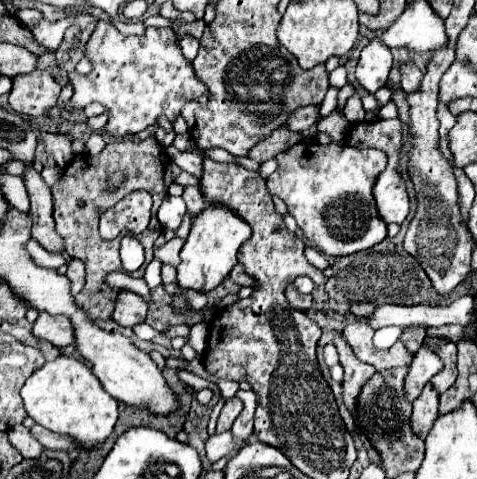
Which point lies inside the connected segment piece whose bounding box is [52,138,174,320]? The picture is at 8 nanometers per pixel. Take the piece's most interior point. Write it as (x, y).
(82, 194)

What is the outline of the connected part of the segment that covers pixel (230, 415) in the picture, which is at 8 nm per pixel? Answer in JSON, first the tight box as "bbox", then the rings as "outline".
{"bbox":[216,396,244,432],"outline":[[[234,396],[234,398],[226,400],[226,404],[224,404],[222,412],[220,412],[220,418],[218,418],[216,432],[226,432],[226,430],[230,430],[230,426],[234,424],[234,420],[236,420],[238,414],[242,412],[242,408],[244,408],[244,404],[242,404],[240,398]]]}

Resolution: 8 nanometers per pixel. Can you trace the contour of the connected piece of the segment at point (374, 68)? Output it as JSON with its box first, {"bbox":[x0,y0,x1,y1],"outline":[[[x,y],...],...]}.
{"bbox":[356,36,392,94],"outline":[[[374,36],[360,52],[356,80],[370,94],[376,94],[376,90],[380,90],[386,84],[390,68],[392,68],[392,52],[390,48],[386,48],[386,44],[382,44],[378,36]]]}

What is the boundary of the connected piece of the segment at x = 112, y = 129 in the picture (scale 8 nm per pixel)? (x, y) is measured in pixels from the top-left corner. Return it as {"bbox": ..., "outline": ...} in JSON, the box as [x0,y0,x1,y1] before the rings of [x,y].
{"bbox":[68,20,208,136],"outline":[[[100,20],[86,44],[84,56],[92,62],[92,72],[86,76],[78,76],[78,74],[68,76],[74,86],[74,96],[72,96],[70,104],[72,104],[72,108],[78,108],[78,110],[92,102],[106,106],[108,124],[104,130],[112,136],[138,134],[140,130],[146,130],[148,126],[156,126],[160,116],[174,122],[180,116],[182,106],[190,100],[198,100],[198,104],[202,104],[202,106],[208,104],[206,84],[202,84],[202,80],[198,80],[198,76],[192,68],[192,62],[188,62],[184,58],[172,28],[148,28],[144,32],[144,36],[124,36],[112,24]]]}

